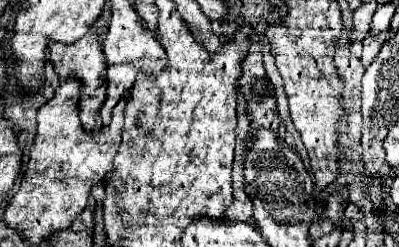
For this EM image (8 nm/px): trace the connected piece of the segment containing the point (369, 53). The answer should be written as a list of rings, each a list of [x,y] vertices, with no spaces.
[[[365,39],[365,41],[363,41],[363,65],[365,65],[365,67],[375,59],[379,47],[381,47],[381,45],[379,45],[375,39]]]

